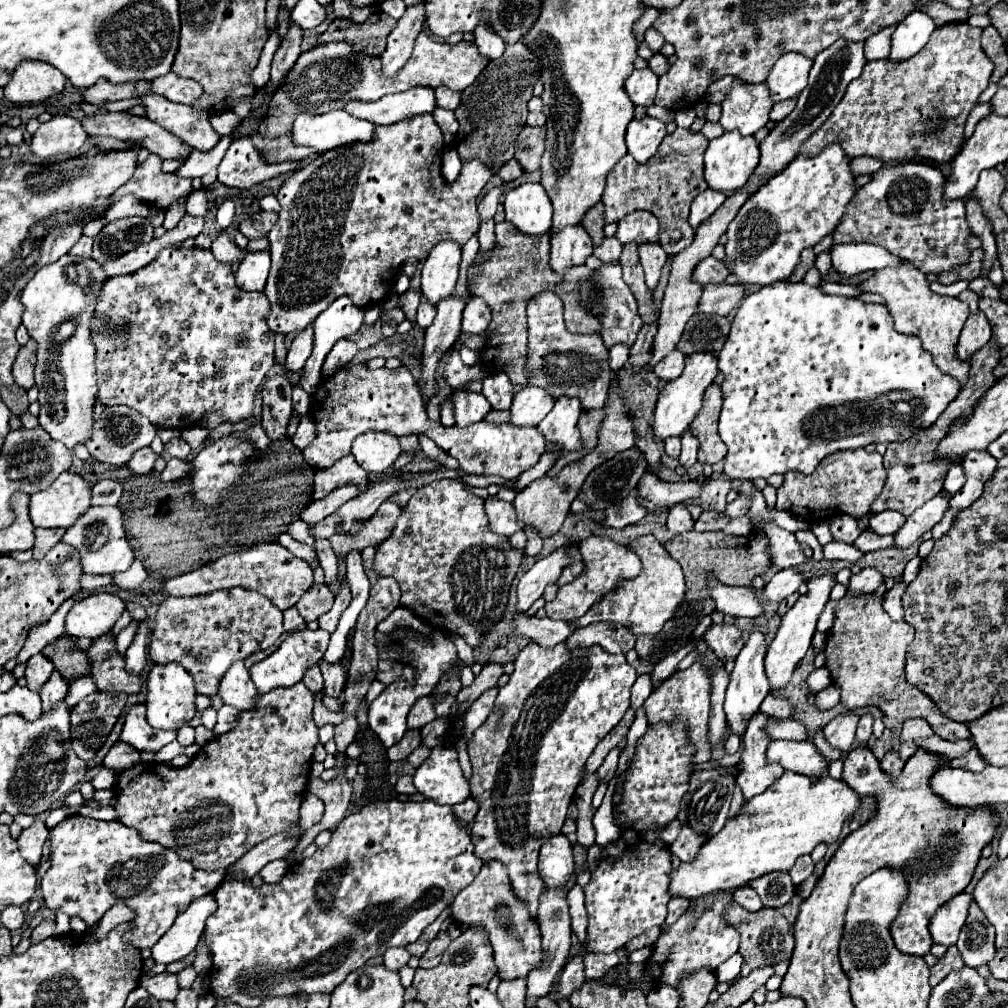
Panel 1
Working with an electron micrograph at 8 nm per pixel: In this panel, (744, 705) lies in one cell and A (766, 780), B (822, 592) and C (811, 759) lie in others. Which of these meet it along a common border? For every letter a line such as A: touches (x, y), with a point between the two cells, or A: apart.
A: touches (747, 722)
B: touches (764, 669)
C: apart

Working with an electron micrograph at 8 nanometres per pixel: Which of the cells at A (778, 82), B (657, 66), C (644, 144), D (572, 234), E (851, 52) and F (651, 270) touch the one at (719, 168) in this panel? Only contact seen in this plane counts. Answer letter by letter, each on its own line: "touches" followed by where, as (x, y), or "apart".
A: apart
B: apart
C: apart
D: apart
E: touches (758, 160)
F: apart

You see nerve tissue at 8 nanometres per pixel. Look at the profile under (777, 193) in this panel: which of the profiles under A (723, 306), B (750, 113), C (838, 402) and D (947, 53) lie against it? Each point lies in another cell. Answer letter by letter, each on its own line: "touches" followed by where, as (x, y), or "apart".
A: touches (741, 283)
B: apart
C: touches (774, 282)
D: touches (825, 147)

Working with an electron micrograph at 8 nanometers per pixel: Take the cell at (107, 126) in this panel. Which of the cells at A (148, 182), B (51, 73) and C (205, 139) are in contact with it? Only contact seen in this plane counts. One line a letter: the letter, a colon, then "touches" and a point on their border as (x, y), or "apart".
A: touches (157, 155)
B: apart
C: touches (170, 131)

